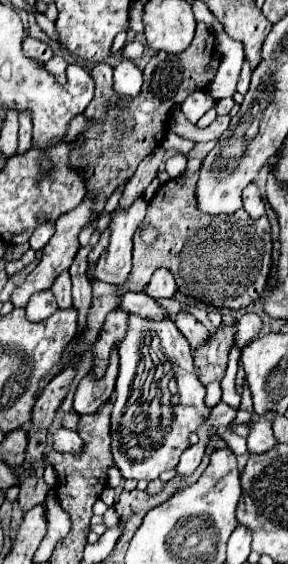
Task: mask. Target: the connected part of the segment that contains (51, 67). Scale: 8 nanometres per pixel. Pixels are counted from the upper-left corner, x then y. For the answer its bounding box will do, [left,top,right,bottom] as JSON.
[45,55,68,83]

